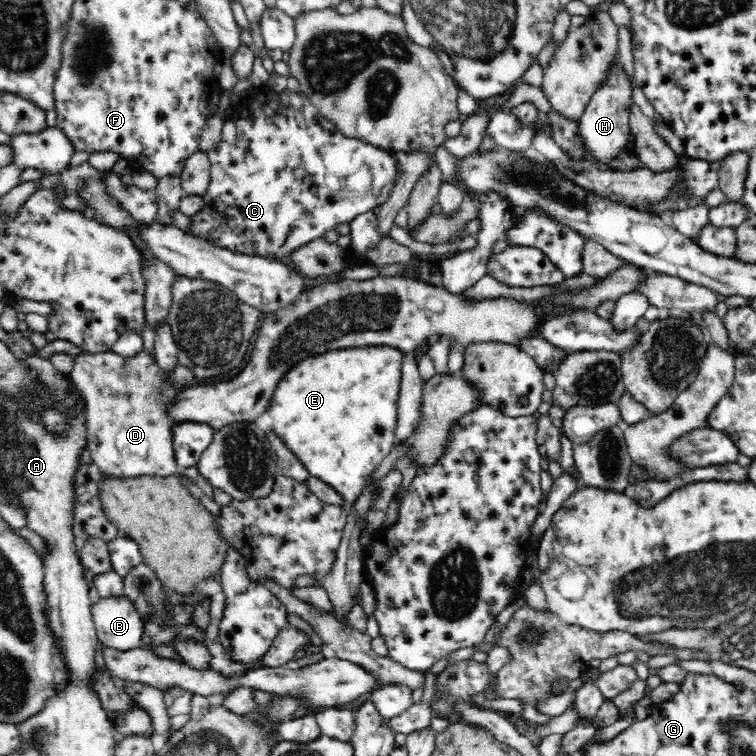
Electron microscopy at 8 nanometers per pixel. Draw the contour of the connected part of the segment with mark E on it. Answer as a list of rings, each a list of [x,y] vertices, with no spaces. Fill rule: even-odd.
[[[368,345],[354,347],[354,350],[334,350],[304,360],[282,378],[268,406],[272,430],[278,438],[300,458],[312,477],[329,484],[344,497],[346,508],[356,500],[374,470],[396,446],[396,404],[405,355],[392,346]]]

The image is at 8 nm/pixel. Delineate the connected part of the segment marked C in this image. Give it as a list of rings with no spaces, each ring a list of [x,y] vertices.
[[[284,90],[284,92],[262,92],[252,94],[252,91],[232,107],[230,117],[223,124],[220,140],[207,152],[211,162],[211,175],[208,190],[203,194],[203,208],[193,216],[191,233],[210,241],[214,246],[227,248],[240,254],[258,255],[264,258],[279,259],[292,254],[296,248],[305,245],[315,238],[322,238],[328,230],[350,222],[365,212],[372,211],[386,202],[390,188],[396,180],[396,159],[391,152],[383,151],[375,145],[365,143],[357,138],[344,136],[336,125],[328,120],[308,98],[300,93]]]

